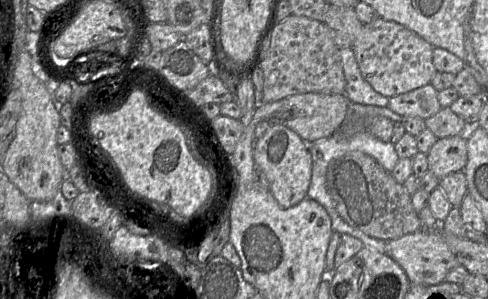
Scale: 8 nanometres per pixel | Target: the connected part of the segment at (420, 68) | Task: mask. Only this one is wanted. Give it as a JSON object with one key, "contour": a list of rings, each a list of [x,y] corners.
{"contour":[[[382,18],[364,24],[352,45],[363,78],[379,94],[393,98],[431,83],[437,70],[433,64],[434,48],[407,27]]]}

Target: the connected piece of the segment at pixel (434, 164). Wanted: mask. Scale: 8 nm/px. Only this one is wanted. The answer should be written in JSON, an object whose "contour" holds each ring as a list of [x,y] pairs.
{"contour":[[[467,135],[438,139],[427,153],[429,172],[439,179],[463,172],[468,161]]]}

